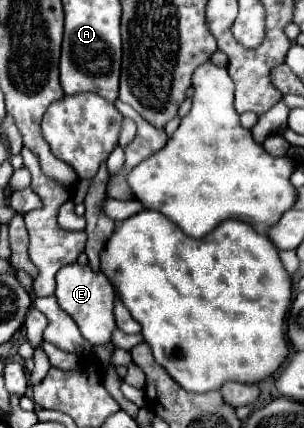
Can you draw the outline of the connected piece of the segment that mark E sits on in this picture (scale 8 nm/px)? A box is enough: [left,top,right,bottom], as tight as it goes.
[55,263,115,345]

